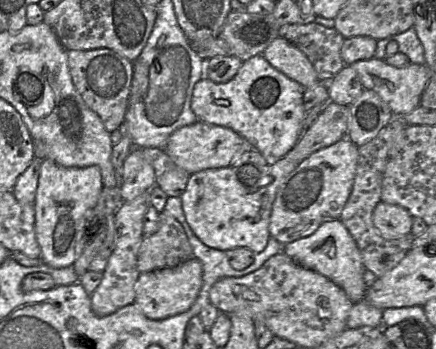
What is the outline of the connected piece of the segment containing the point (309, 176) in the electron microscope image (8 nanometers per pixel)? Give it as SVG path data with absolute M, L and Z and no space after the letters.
M349 138L322 148L304 159L284 180L279 188L272 206L269 232L282 245L313 234L318 227L329 220L339 219L342 210L351 194L356 166L358 162L358 146Z

